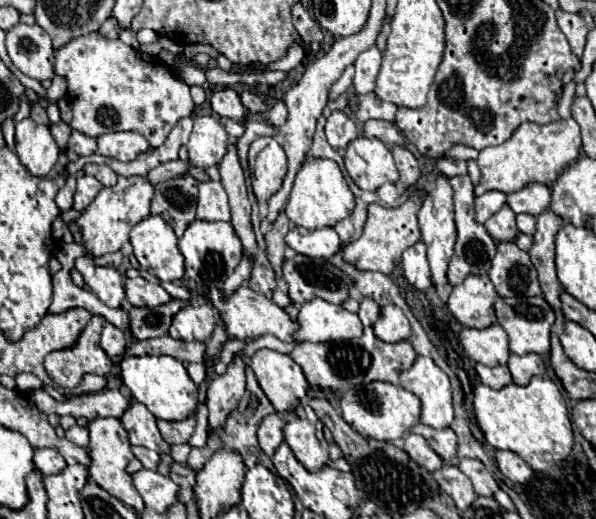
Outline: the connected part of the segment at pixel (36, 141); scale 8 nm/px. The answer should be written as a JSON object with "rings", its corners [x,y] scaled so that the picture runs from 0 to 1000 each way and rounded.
{"rings":[[[44,227],[37,235],[27,235],[27,297],[47,324],[47,331],[54,331],[57,339],[81,339],[97,312],[97,277],[87,266],[81,243],[60,239],[54,227]]]}

